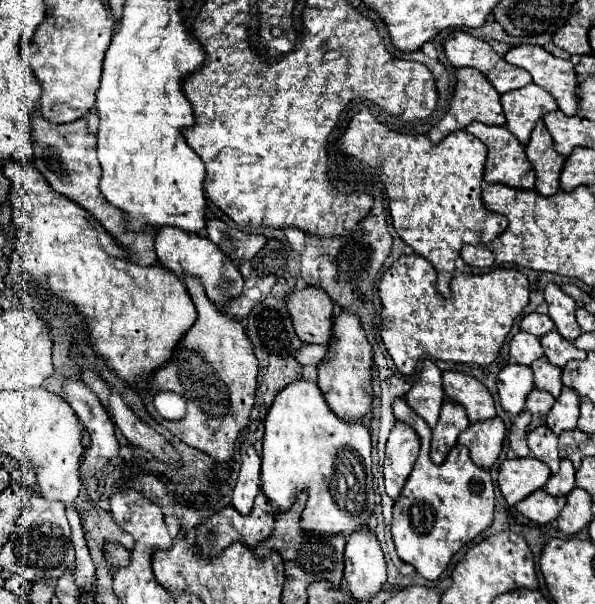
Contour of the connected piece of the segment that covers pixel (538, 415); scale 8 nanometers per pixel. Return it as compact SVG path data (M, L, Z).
M533 389L533 391L527 395L527 409L531 411L529 429L535 429L535 427L539 427L539 425L545 423L547 413L549 413L549 409L553 407L553 403L555 403L555 399L553 399L547 391Z

